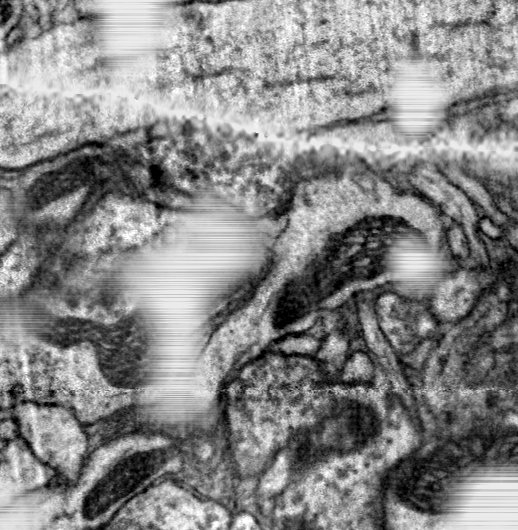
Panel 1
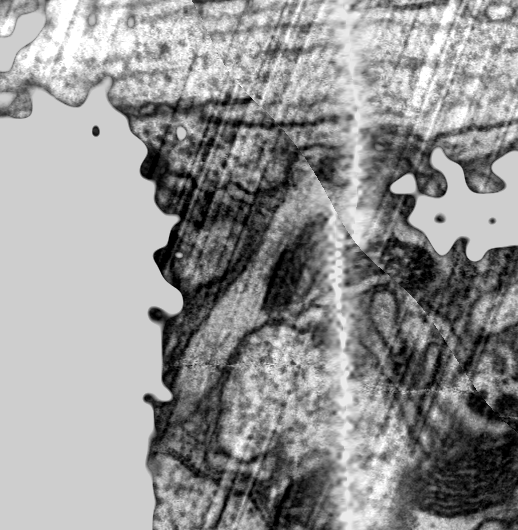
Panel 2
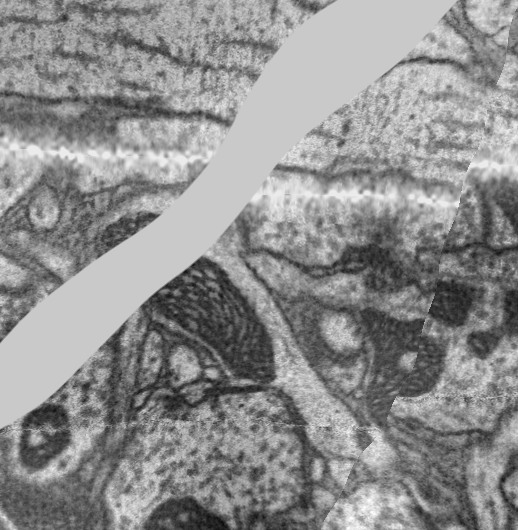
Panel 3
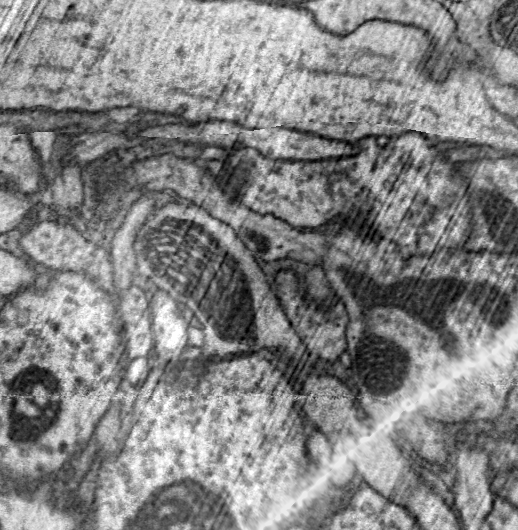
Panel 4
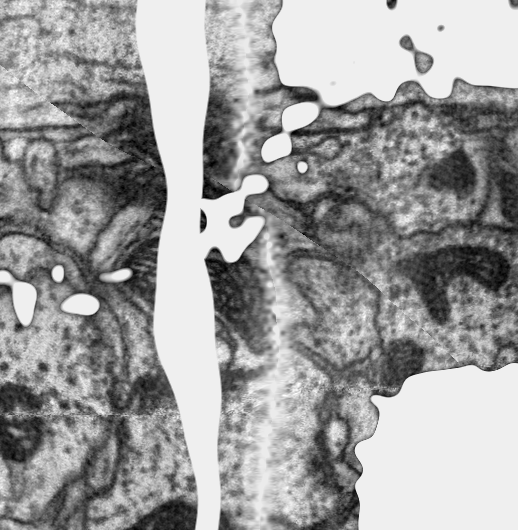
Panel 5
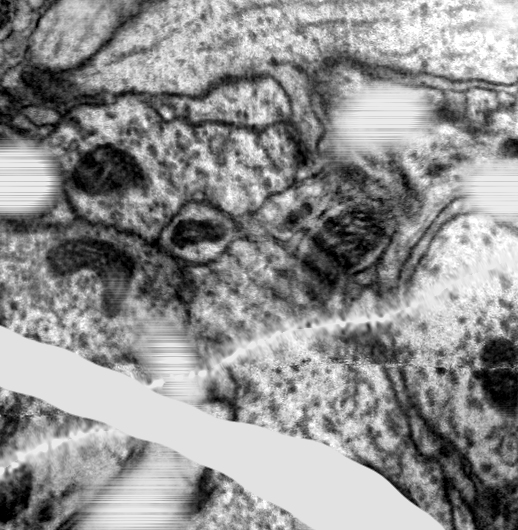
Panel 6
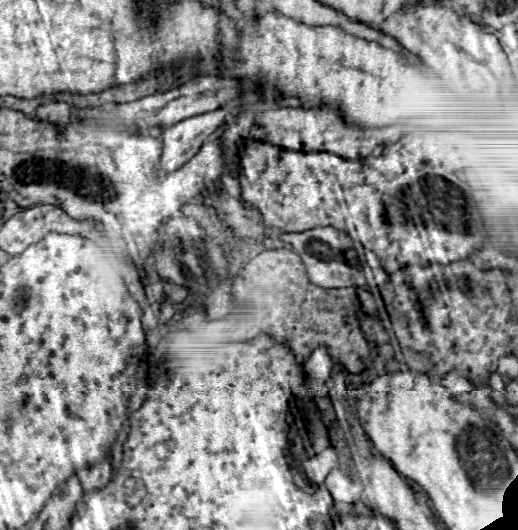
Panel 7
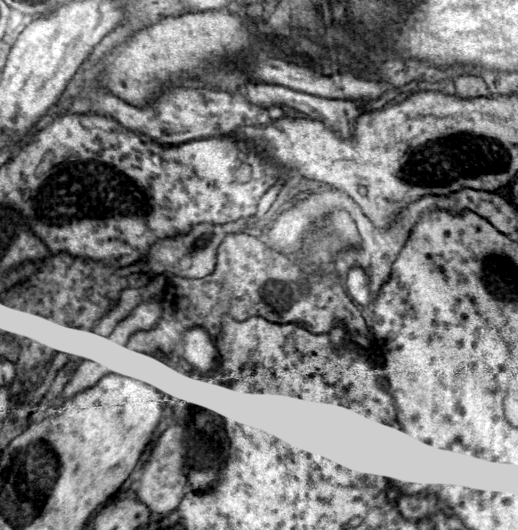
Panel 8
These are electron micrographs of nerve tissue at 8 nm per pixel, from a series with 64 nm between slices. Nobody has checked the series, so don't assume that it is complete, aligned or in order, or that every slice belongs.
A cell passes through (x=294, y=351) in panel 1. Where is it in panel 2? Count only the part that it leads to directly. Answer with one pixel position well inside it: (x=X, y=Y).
(x=312, y=317)

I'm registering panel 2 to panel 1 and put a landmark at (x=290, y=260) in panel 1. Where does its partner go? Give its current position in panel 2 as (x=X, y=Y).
(x=290, y=235)

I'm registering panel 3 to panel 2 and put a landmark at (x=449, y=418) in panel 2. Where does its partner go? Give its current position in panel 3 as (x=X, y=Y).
(x=80, y=452)

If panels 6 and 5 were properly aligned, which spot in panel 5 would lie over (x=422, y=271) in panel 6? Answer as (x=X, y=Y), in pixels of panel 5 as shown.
(x=98, y=322)

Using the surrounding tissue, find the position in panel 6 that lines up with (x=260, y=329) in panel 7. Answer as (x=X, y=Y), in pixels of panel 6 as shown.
(x=277, y=307)

